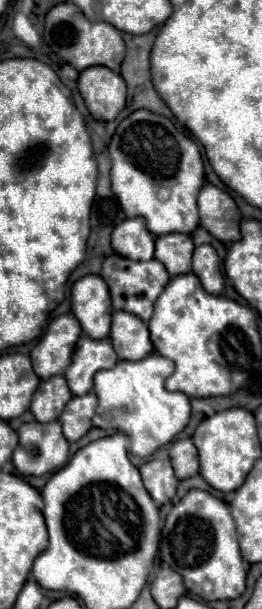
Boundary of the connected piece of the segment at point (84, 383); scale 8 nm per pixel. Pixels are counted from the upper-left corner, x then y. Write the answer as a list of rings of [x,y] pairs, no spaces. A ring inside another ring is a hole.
[[[80,336],[76,342],[76,350],[72,354],[72,364],[68,366],[64,378],[74,396],[84,396],[92,390],[92,378],[98,370],[116,366],[118,356],[108,338],[90,340],[88,336]]]

